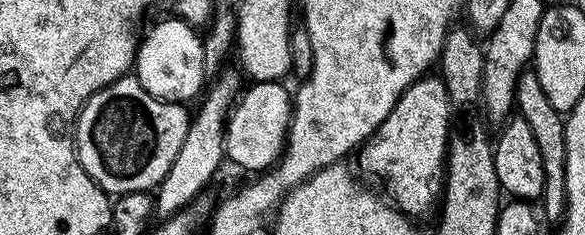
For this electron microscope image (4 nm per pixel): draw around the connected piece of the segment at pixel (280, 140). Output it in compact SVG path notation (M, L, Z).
M281 82L255 83L241 92L240 98L234 105L229 119L226 121L226 159L234 162L236 166L246 171L261 173L277 163L282 155L282 148L286 146L286 132L290 130L290 117L292 114L292 95L282 88Z

